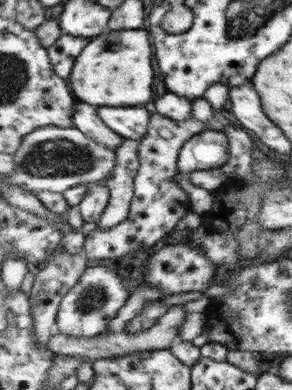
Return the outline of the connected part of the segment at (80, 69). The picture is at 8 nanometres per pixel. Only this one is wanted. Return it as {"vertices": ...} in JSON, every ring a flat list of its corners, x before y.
{"vertices":[[143,29,121,30,121,32,109,32,103,34,85,50,83,56,79,56,79,64,75,64,75,76,71,76,70,88,75,90,75,96,87,104,95,106,143,106,153,100,153,82,155,82,155,71,153,68,153,46,149,32]]}

